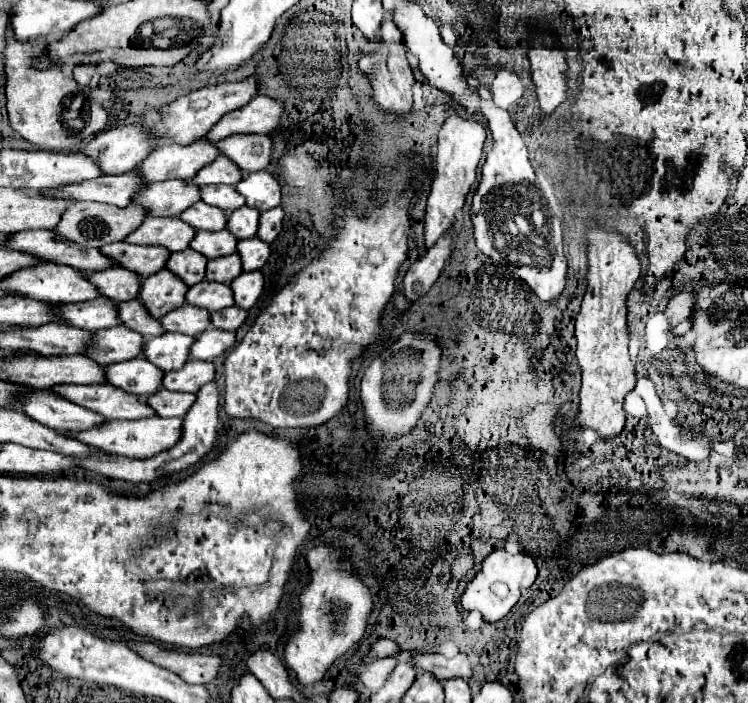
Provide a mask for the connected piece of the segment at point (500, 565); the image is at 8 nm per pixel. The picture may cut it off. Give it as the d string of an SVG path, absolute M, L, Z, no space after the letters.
M492 550L484 560L476 576L466 584L466 590L460 596L460 606L468 612L478 610L484 622L502 620L510 608L518 602L524 588L530 588L536 580L536 564L528 554L510 554L506 550Z

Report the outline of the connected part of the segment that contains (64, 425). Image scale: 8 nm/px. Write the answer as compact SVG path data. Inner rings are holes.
M34 390L26 394L20 408L36 422L52 430L58 430L62 434L92 430L92 426L100 426L100 422L108 422L106 418L100 418L100 414L92 414L92 410L84 406L76 406L66 398L56 398L46 390Z

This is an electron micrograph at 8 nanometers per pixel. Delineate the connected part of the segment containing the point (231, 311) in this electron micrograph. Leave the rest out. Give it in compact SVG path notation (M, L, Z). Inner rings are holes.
M232 306L232 308L224 308L224 310L218 310L210 316L210 322L220 328L220 330L238 330L240 324L246 320L248 312L246 310L240 310L238 306Z

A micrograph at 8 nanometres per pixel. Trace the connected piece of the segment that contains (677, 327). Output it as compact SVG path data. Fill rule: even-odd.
M682 292L682 294L676 294L664 314L668 318L668 324L670 324L670 330L674 336L684 336L688 330L690 330L690 314L694 310L694 294L688 294L688 292Z

